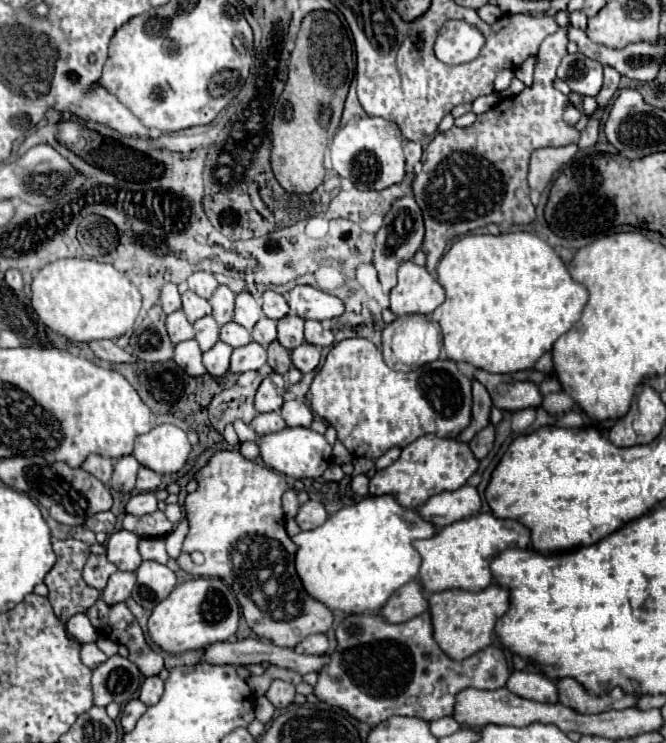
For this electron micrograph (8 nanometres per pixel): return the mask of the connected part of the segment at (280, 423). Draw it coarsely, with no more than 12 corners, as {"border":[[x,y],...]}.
{"border":[[278,411],[260,413],[250,423],[258,437],[286,427]]}

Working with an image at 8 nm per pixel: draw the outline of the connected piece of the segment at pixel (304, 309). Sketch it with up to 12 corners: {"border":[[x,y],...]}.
{"border":[[296,285],[284,297],[302,319],[338,317],[338,297],[310,285]]}

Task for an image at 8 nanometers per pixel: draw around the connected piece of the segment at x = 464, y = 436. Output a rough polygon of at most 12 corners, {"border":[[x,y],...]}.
{"border":[[472,381],[472,425],[458,435],[470,443],[490,423],[492,399],[482,383]]}

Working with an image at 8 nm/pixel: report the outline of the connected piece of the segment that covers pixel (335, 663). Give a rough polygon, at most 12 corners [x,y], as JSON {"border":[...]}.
{"border":[[430,613],[348,615],[314,695],[378,725],[500,689],[504,651],[452,661]]}

